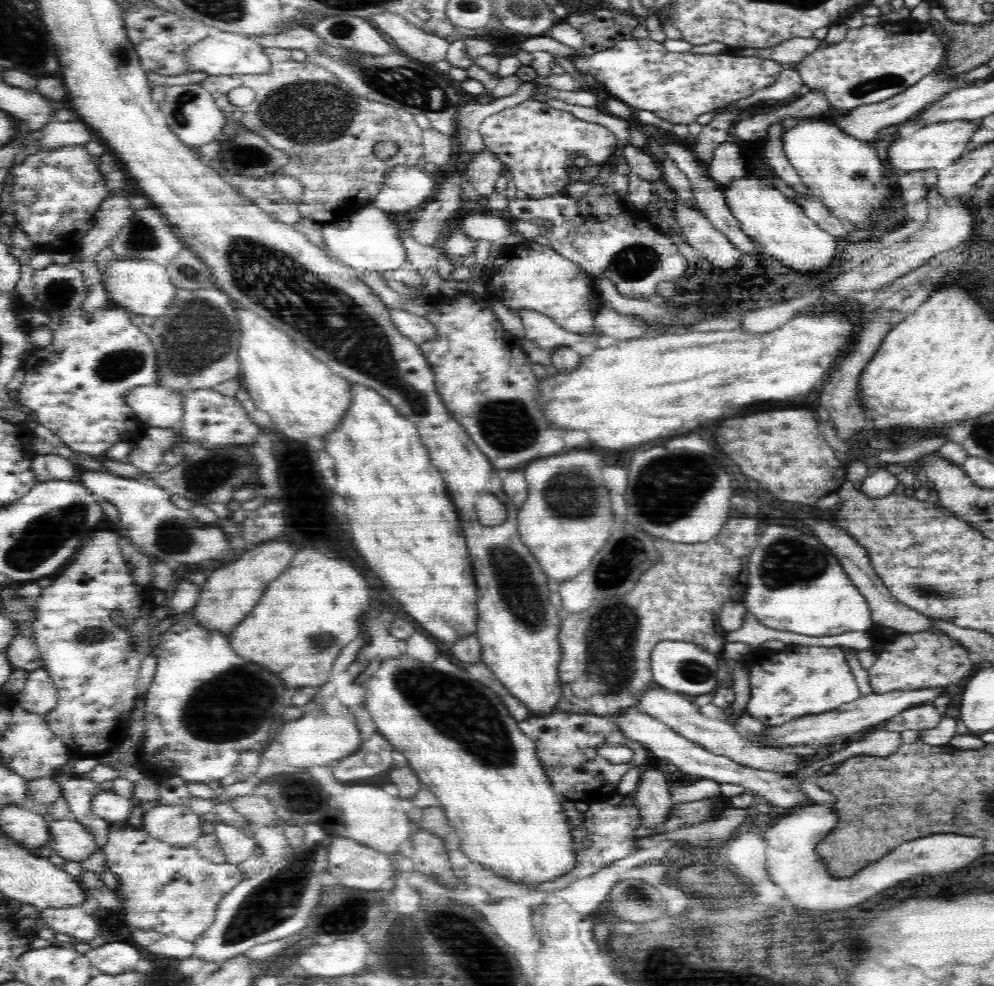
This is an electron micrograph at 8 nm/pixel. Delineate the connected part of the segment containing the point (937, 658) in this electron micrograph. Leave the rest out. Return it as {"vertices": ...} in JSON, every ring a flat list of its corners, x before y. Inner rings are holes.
{"vertices":[[873,623,868,633,874,640,885,644,885,649,876,653,875,663,867,669,872,694,886,694,892,690,926,690,938,686,952,686,977,668,977,663,972,659,969,650,964,650,962,645,936,629,932,629,932,632,910,634]]}

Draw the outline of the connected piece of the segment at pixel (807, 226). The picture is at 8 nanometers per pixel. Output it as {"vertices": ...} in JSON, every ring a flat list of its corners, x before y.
{"vertices":[[737,178,729,187,722,189,726,204,732,214,741,222,741,229,750,237,758,240,770,257,776,256,780,263,800,272,816,274,830,268,836,260,836,237,824,232,818,223,805,215,802,207,792,202,767,180]]}

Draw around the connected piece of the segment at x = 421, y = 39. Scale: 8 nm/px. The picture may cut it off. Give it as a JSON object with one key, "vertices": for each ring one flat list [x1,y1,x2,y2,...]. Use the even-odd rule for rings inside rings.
{"vertices":[[394,13,373,14,368,20,374,20,372,25,380,28,394,46,404,50,406,56,427,64,446,60,451,42,445,36,424,31]]}

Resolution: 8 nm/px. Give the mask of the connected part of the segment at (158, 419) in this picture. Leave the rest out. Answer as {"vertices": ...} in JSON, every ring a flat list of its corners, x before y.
{"vertices":[[159,384,135,386,124,395,126,405,150,428,174,429,183,416,184,394]]}

